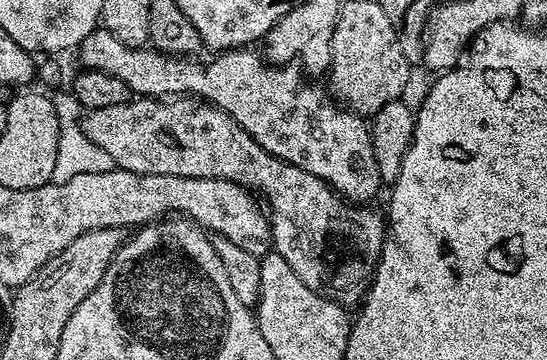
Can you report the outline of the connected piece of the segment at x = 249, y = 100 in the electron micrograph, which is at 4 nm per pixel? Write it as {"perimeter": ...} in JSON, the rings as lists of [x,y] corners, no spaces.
{"perimeter":[[[95,28],[87,39],[83,39],[77,46],[76,56],[81,56],[85,69],[94,69],[104,73],[113,73],[134,94],[148,95],[158,99],[168,98],[170,95],[192,95],[211,105],[217,105],[224,113],[230,113],[271,155],[278,157],[286,165],[294,165],[319,179],[326,181],[338,195],[350,203],[369,203],[372,197],[383,188],[379,175],[379,163],[375,163],[375,147],[373,134],[366,118],[362,114],[353,112],[344,104],[338,103],[332,92],[324,84],[310,79],[296,64],[274,65],[260,52],[252,53],[252,48],[227,49],[216,54],[217,57],[204,69],[200,60],[188,57],[168,57],[152,47],[138,47],[119,43],[111,31]]]}

